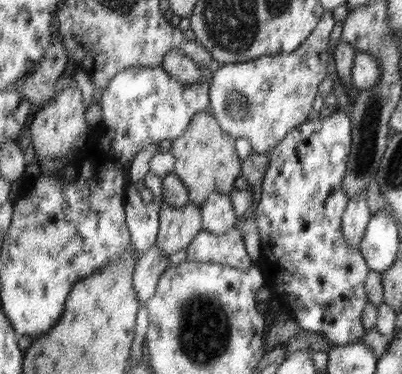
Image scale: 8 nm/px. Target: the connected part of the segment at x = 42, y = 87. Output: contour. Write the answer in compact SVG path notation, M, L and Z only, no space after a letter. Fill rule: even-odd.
M57 22L51 23L51 32L53 36L49 49L41 61L37 63L35 69L31 69L29 73L17 80L17 90L29 102L39 104L40 107L53 101L53 97L57 95L55 85L67 65L68 53L60 38Z

